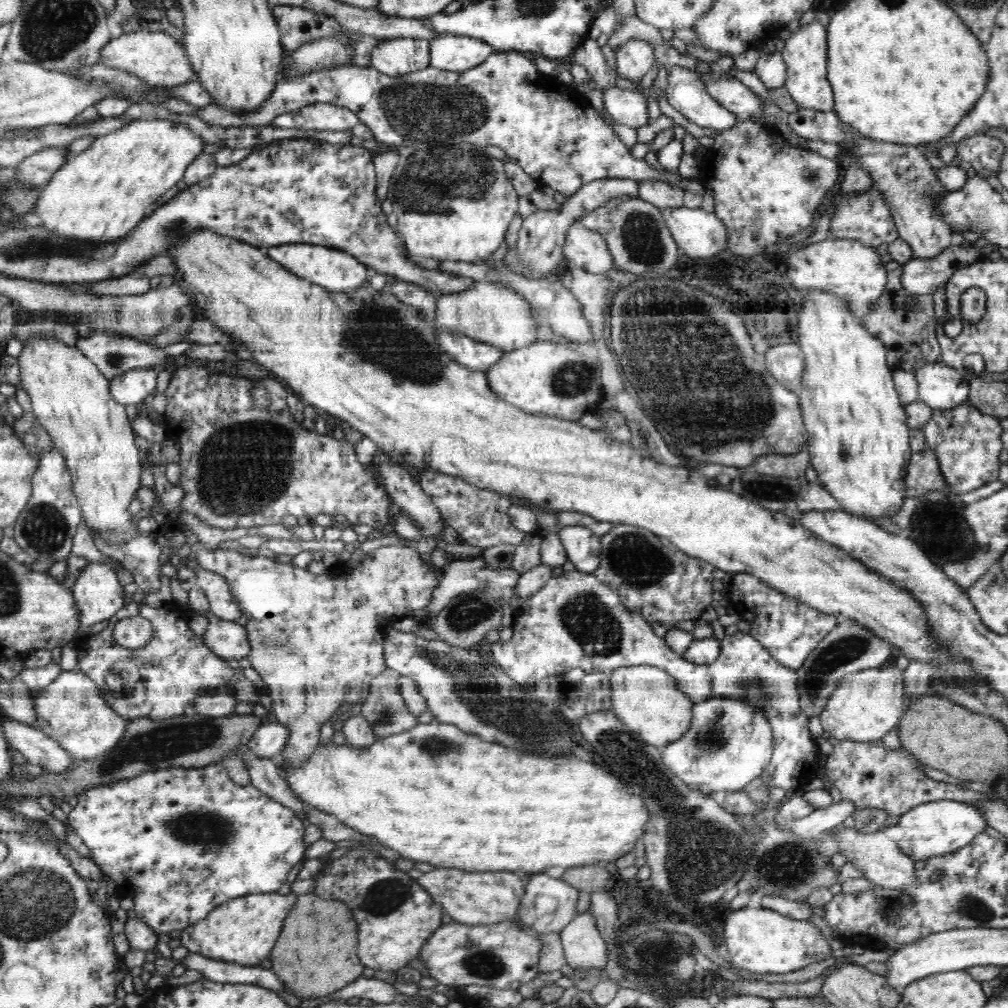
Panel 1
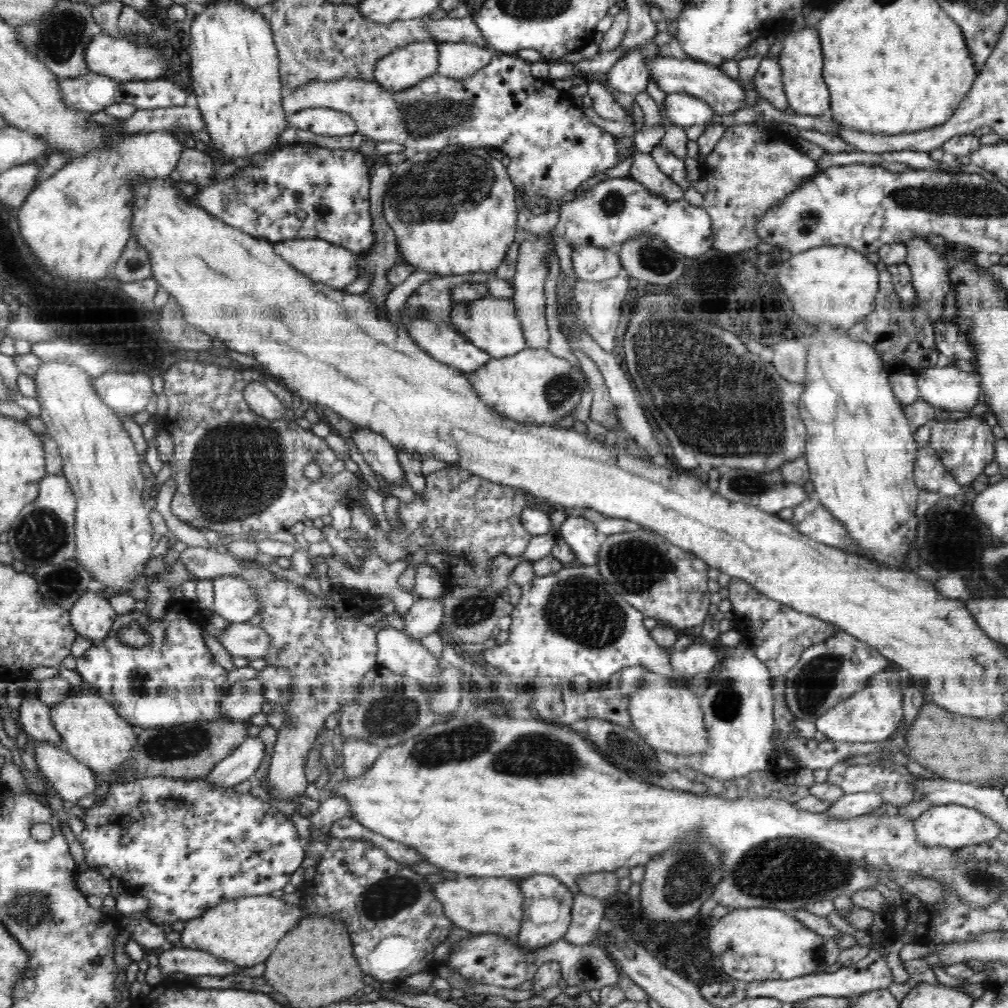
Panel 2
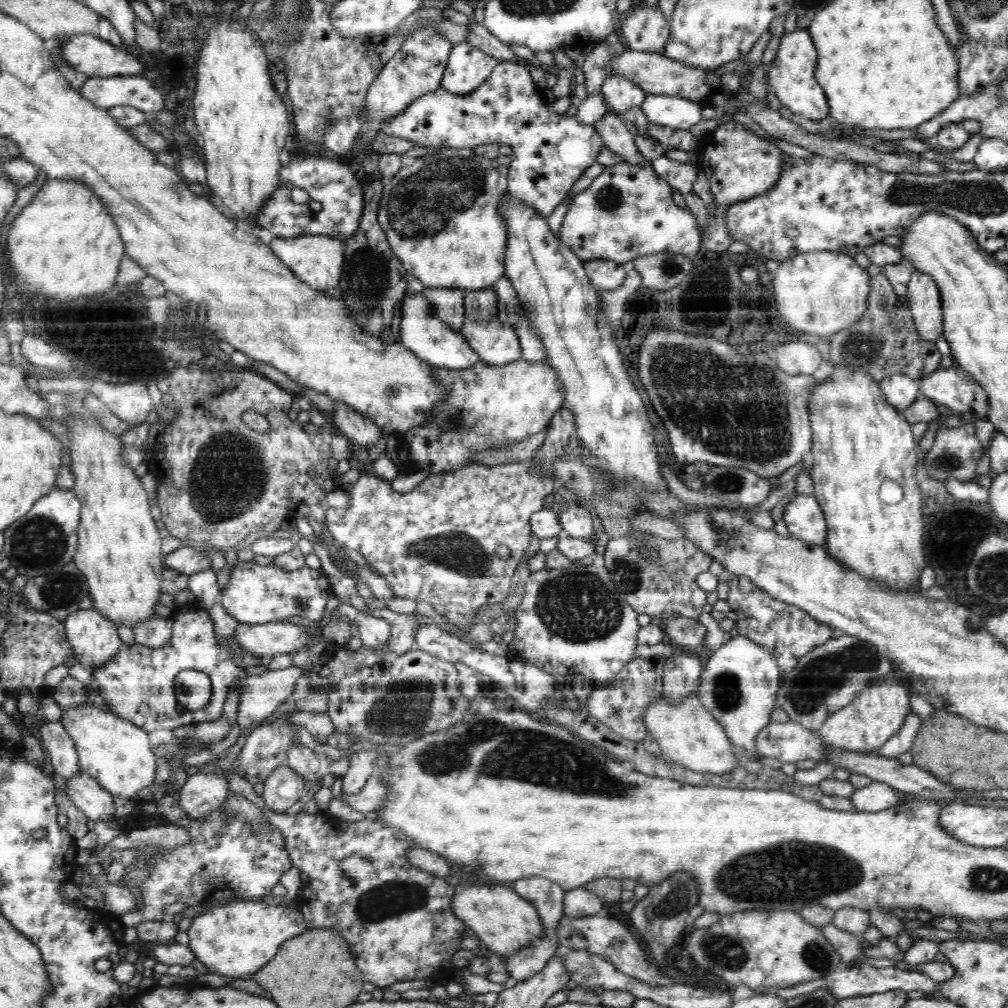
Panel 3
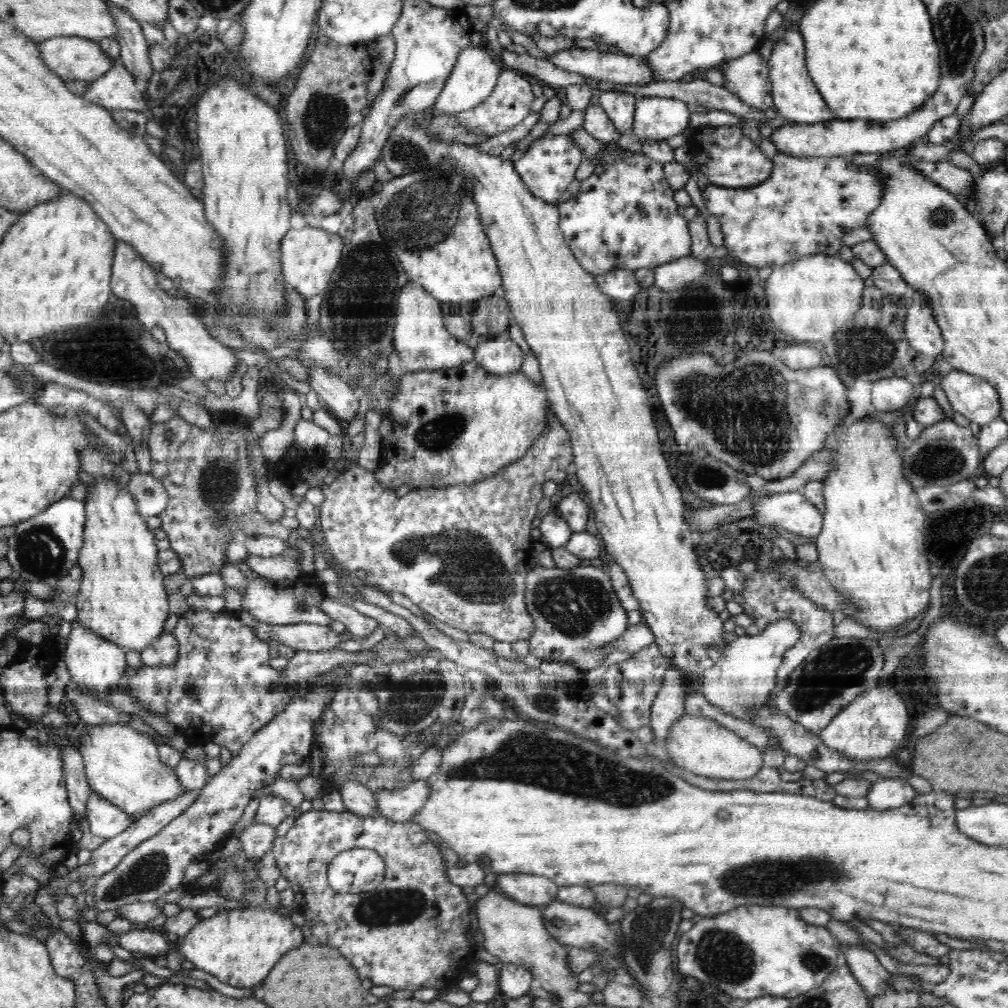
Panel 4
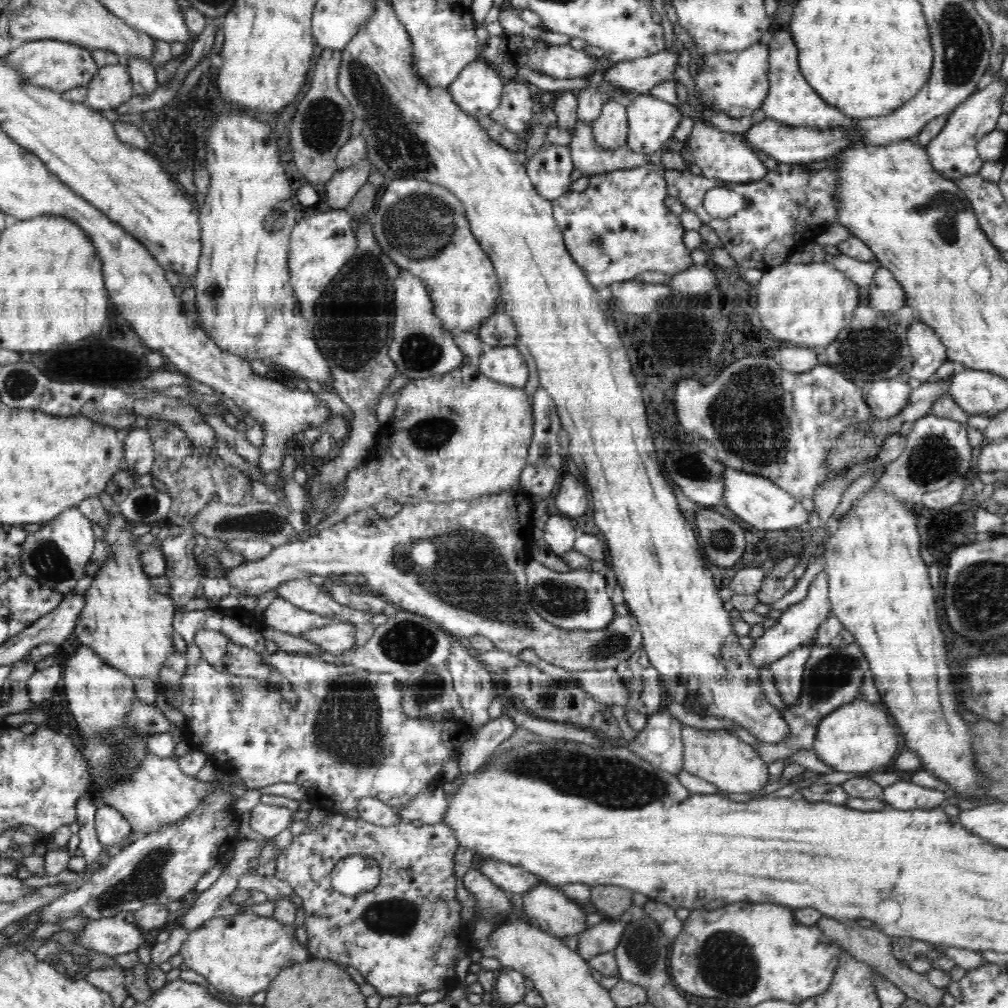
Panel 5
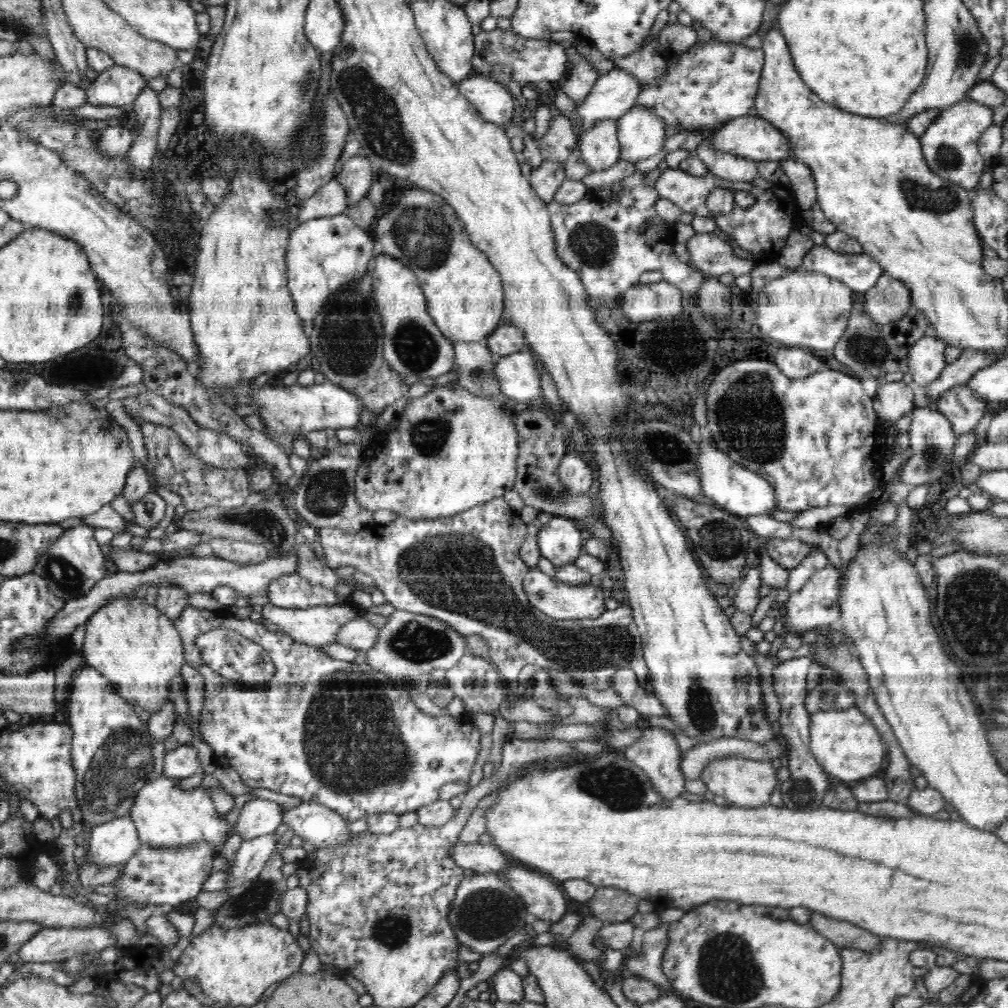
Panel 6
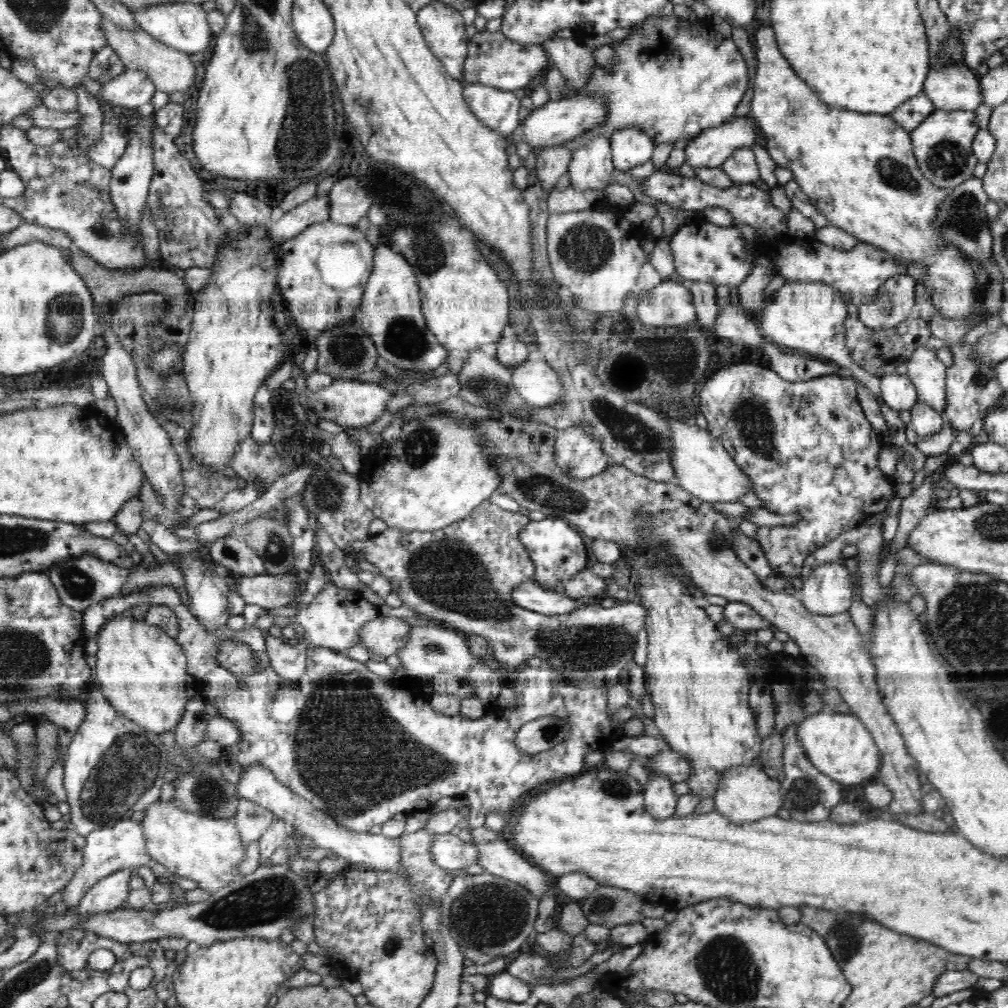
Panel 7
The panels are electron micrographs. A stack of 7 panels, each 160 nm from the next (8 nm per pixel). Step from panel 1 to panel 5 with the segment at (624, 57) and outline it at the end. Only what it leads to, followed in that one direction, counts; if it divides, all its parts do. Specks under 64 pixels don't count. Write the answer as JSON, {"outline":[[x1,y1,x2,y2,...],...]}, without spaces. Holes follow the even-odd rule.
{"outline":[[609,99,598,118,591,122,594,140,606,150,620,148,627,144,628,136,627,106]]}

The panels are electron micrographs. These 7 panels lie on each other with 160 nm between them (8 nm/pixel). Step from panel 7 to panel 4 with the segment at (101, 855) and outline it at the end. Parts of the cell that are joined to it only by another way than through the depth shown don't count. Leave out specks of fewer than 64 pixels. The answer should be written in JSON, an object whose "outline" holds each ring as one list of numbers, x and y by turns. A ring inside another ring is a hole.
{"outline":[[93,791,88,798,86,820,92,834,106,839,123,833,133,822,124,810]]}

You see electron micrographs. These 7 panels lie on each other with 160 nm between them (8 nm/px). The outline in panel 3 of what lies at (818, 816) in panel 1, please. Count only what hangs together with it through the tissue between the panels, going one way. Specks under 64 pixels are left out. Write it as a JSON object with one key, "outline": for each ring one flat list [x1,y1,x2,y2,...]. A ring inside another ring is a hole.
{"outline":[[872,781,868,786,856,789,850,799,858,812,881,812,903,802,895,788,878,781]]}

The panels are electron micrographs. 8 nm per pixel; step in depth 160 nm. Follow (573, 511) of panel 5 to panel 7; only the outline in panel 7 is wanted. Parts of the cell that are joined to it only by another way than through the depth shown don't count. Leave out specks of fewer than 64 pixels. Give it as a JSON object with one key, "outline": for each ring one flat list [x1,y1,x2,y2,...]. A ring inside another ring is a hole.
{"outline":[[570,427,558,430,555,463,571,477,584,480,604,472,611,462,596,439,578,427]]}

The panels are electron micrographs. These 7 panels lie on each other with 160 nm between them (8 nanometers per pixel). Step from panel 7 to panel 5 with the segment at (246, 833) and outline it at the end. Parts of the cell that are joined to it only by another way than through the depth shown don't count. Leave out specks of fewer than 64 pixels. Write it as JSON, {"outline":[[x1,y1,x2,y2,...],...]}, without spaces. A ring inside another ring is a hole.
{"outline":[[260,802,250,811,250,826,262,836,272,839,288,828,292,815,284,806,267,806]]}

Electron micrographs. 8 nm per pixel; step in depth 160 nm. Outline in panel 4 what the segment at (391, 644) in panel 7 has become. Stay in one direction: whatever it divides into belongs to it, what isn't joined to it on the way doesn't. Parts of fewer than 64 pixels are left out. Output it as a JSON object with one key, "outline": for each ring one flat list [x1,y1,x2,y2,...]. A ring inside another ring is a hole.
{"outline":[[246,609,238,612,240,621,248,625,258,637,272,644,272,639,277,639,286,646,291,646,295,651,320,651,336,649,342,644,340,633,330,629,328,625,298,623,292,625,269,625,254,618]]}

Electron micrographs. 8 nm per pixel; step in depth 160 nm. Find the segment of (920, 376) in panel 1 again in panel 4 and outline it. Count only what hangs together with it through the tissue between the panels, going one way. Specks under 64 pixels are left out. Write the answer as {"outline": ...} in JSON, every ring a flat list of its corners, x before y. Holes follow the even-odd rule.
{"outline":[[946,368,940,385,953,410,981,426,1000,417,1000,397,986,379,956,369]]}

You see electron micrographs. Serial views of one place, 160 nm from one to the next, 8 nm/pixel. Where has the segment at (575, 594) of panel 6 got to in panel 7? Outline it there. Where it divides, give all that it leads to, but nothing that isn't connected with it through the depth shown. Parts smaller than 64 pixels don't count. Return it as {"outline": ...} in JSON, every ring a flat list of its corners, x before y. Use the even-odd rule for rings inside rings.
{"outline":[[533,578,512,589,511,599,516,606,525,610,550,616,568,614,578,608,578,598,570,598,568,594,544,588]]}

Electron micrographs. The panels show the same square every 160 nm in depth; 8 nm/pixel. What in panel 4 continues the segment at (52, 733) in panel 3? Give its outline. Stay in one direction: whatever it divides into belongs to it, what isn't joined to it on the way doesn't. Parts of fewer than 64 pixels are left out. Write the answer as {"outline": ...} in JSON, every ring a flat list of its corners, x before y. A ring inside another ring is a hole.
{"outline":[[60,746,60,748,61,754,63,754,64,780,73,811,73,819,85,820,88,798,90,798,92,790,87,781,82,754,76,748,66,748,65,746]]}

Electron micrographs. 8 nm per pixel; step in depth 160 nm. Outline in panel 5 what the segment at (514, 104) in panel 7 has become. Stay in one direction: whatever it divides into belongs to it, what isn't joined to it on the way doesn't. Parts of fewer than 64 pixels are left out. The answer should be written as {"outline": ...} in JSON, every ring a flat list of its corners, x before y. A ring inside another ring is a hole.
{"outline":[[477,59,464,66,447,88,460,110,478,119,490,117,500,106,504,84,498,69]]}

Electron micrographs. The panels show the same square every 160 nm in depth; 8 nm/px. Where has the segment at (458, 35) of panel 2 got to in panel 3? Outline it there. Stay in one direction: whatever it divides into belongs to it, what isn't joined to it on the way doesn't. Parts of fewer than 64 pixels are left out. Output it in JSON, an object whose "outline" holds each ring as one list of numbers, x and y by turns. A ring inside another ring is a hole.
{"outline":[[471,20,468,26,468,36,466,36,466,41,472,46,483,50,486,54,499,59,500,61,512,61,521,64,526,64,529,66,533,64,534,66,539,66,540,63,533,59,532,61,524,60,518,57,511,49,508,43,502,42,500,39,496,38,490,30,488,30,484,25,478,24,476,21]]}

